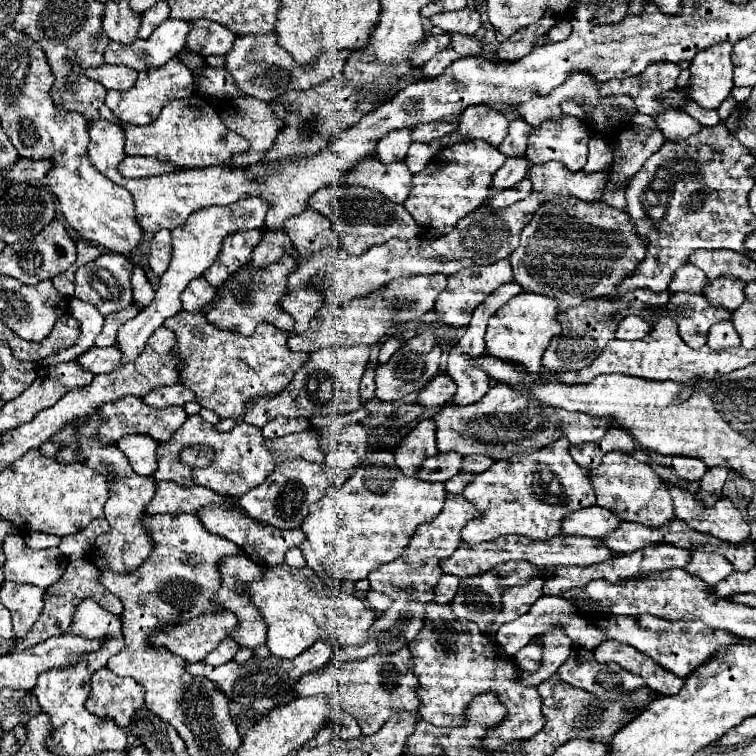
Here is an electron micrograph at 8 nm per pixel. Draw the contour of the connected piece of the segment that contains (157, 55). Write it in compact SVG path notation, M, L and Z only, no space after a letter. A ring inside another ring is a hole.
M167 18L161 26L155 28L155 32L147 40L137 38L131 44L109 42L103 56L107 64L123 64L137 72L149 66L161 66L183 50L189 32L191 22Z

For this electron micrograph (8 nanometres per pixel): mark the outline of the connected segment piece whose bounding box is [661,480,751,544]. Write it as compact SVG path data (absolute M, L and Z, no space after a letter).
M661 480L675 506L675 516L691 522L691 526L699 532L707 532L719 540L739 544L745 542L749 534L749 524L743 520L741 510L725 496L721 496L713 506L705 506L699 502L699 496L695 492L689 492L677 484L671 484L669 480Z

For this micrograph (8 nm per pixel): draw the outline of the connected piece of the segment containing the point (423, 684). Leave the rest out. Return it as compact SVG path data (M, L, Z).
M425 620L423 630L415 636L409 646L413 658L413 672L419 678L419 698L421 698L421 718L445 728L467 726L465 710L475 696L485 692L495 692L499 702L507 708L507 716L485 730L483 748L487 752L497 752L513 740L529 740L543 726L545 718L541 712L541 696L535 686L527 686L519 680L519 668L505 652L493 652L489 658L489 648L493 640L477 628L473 622L465 620Z

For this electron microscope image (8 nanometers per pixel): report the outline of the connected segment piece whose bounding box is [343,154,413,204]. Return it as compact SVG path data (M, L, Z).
M369 154L361 162L357 162L355 170L345 174L345 188L363 186L371 190L379 190L391 202L403 204L413 188L413 174L407 170L405 162L383 164L375 154Z

